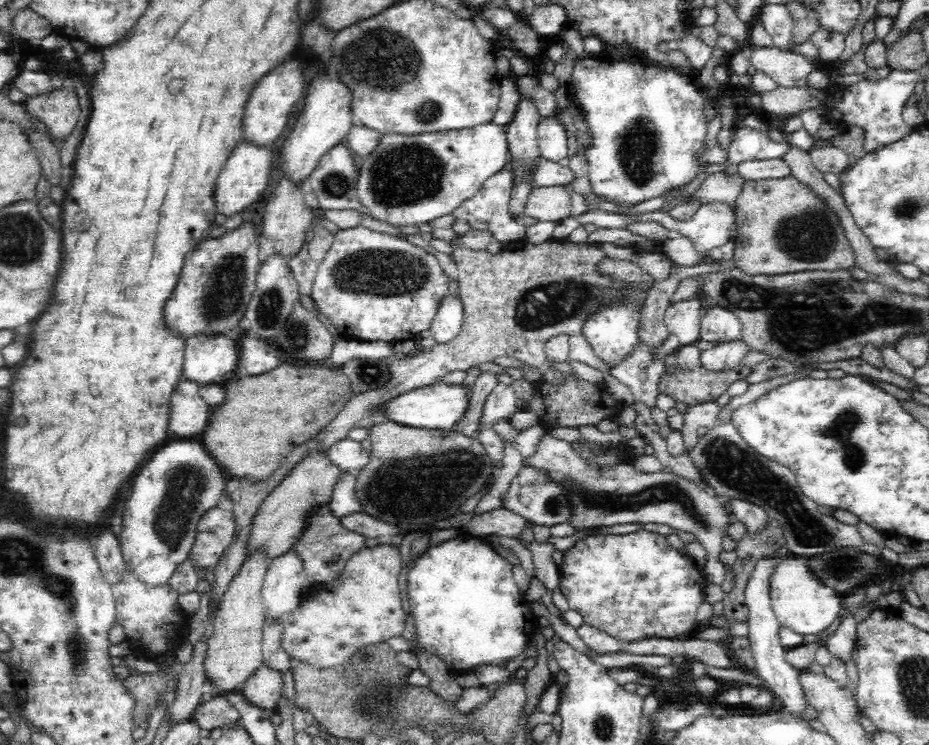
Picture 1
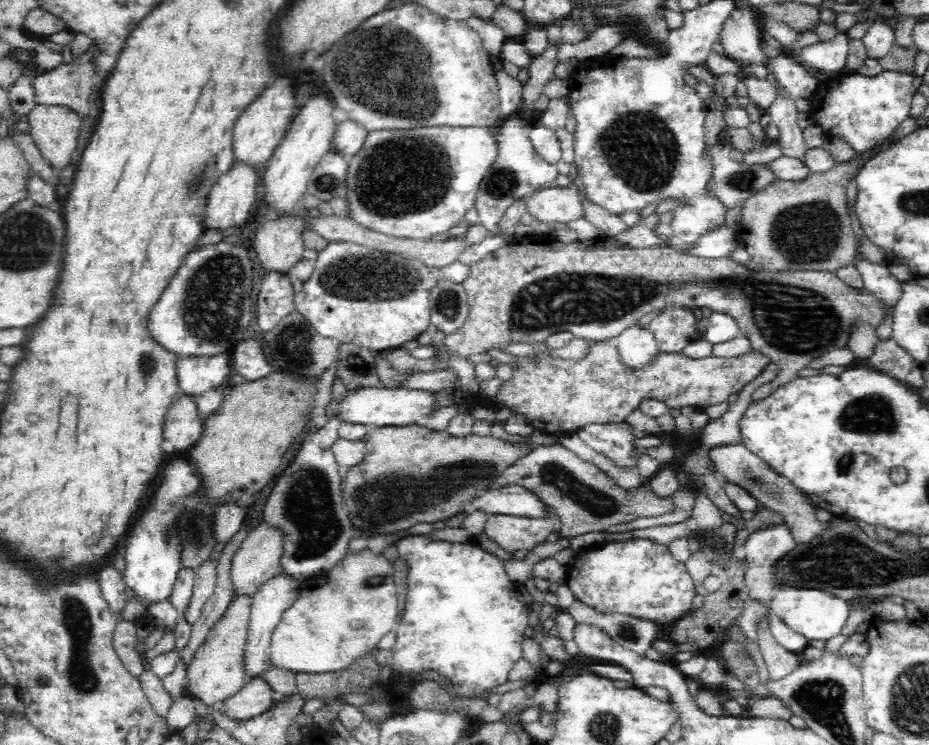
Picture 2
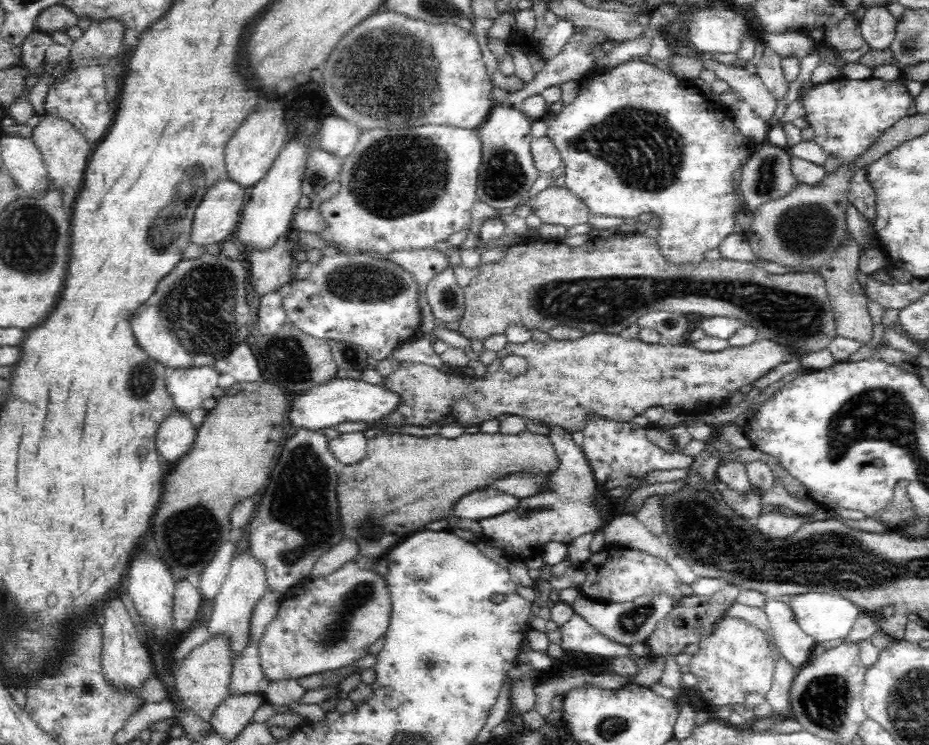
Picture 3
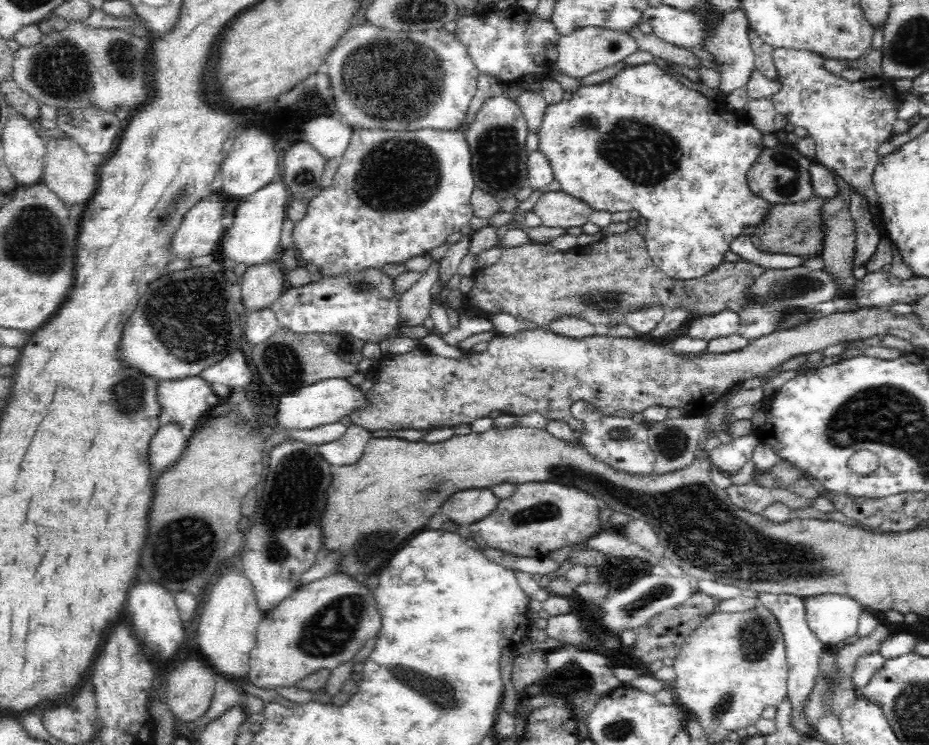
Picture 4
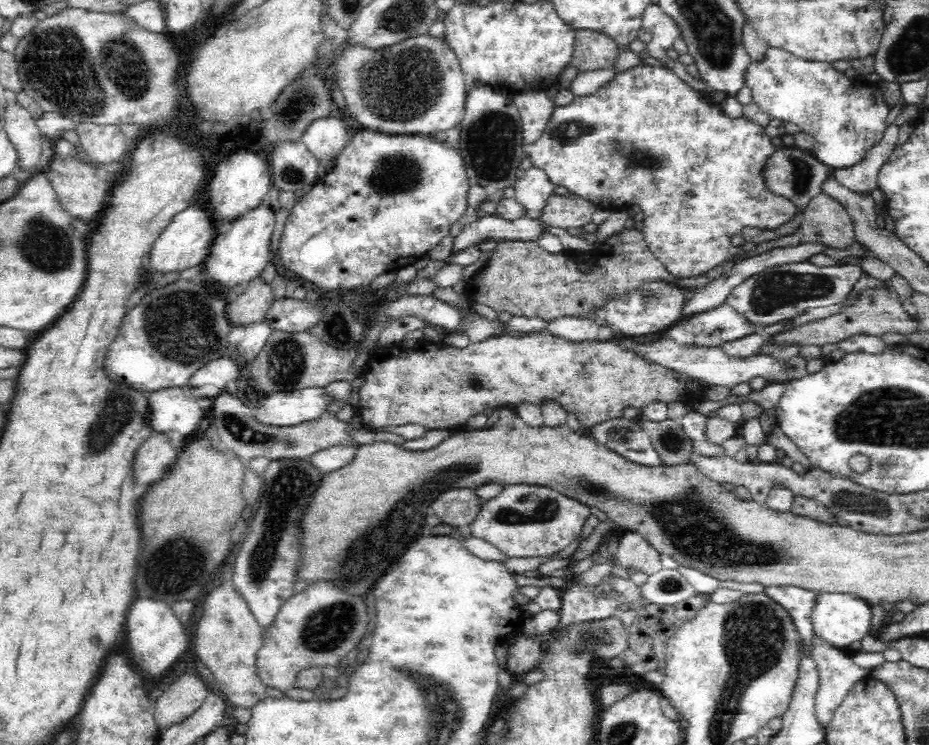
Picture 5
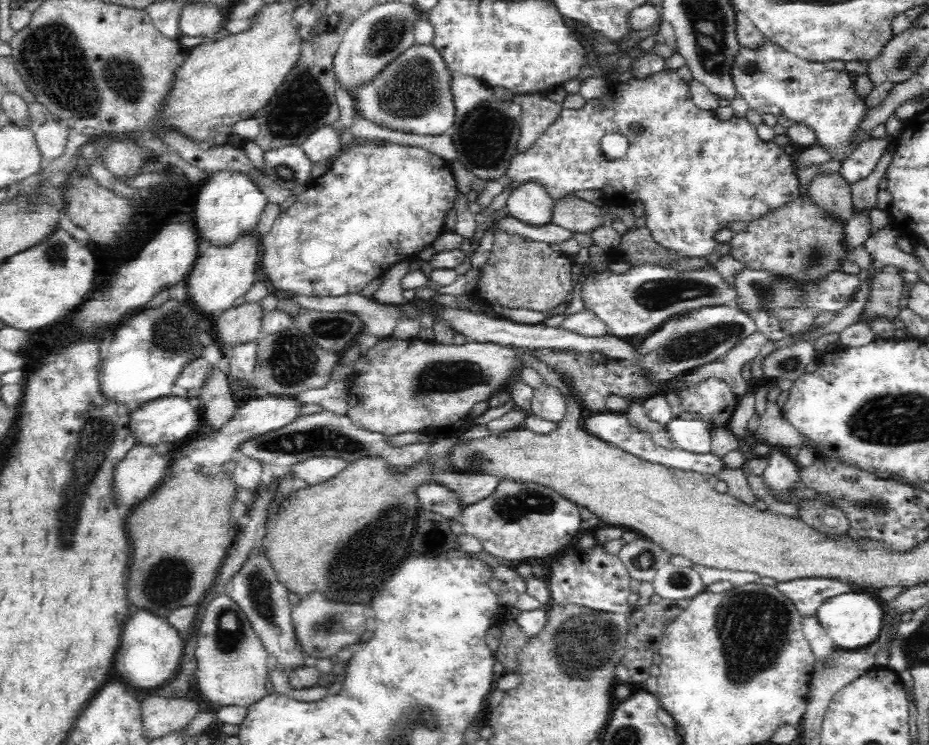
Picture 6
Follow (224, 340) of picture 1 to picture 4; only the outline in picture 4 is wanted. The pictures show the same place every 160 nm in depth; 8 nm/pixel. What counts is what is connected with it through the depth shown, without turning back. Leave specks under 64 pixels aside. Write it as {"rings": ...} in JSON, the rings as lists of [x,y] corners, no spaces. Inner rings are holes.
{"rings":[[[200,376],[159,381],[157,401],[163,422],[179,426],[186,420],[198,422],[202,414],[209,410],[205,400],[212,392],[213,387]]]}

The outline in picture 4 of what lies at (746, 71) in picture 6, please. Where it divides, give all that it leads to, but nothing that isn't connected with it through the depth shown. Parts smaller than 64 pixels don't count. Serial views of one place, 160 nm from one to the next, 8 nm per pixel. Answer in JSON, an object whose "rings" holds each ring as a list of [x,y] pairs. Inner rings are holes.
{"rings":[[[776,48],[773,50],[773,61],[775,72],[777,72],[775,80],[780,84],[780,90],[770,96],[770,103],[772,103],[775,113],[784,116],[784,120],[790,122],[792,126],[800,126],[800,128],[808,130],[807,136],[814,139],[816,146],[813,158],[815,162],[840,174],[852,189],[856,189],[858,193],[868,197],[874,224],[878,226],[881,220],[872,182],[875,166],[879,161],[877,148],[892,135],[898,114],[898,104],[902,95],[896,91],[892,80],[886,77],[868,77],[861,81],[849,82],[841,75],[832,74],[824,68],[822,57],[807,52],[807,50]]]}

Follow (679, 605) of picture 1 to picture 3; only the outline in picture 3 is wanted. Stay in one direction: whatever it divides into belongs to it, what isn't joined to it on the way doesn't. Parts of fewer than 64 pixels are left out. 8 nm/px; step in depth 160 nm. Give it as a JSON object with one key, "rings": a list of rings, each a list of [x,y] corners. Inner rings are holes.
{"rings":[[[605,547],[597,553],[592,553],[588,560],[582,563],[582,569],[588,576],[586,582],[579,587],[584,596],[622,602],[632,600],[638,595],[664,591],[664,593],[672,593],[676,602],[684,597],[678,589],[681,581],[668,565],[668,561],[654,558],[639,550]]]}

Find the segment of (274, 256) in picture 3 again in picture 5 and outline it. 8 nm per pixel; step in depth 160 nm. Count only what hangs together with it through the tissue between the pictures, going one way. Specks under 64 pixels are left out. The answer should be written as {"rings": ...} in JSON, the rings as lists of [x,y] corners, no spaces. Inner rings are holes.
{"rings":[[[257,277],[246,285],[244,293],[226,306],[226,319],[231,327],[259,324],[266,321],[268,310],[275,302],[271,285]]]}

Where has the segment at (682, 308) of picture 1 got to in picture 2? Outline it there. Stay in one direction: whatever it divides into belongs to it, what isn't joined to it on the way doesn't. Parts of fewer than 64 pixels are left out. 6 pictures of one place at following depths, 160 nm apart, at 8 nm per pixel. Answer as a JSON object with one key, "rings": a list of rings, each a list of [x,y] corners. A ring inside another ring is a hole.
{"rings":[[[668,308],[656,314],[649,323],[658,350],[672,354],[683,352],[686,345],[701,338],[697,320],[692,312],[682,308]]]}

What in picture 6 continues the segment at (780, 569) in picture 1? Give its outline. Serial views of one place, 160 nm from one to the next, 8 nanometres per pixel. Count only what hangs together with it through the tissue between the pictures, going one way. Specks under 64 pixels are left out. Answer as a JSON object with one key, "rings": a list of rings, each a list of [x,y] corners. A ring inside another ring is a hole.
{"rings":[[[870,592],[842,593],[827,598],[818,607],[816,616],[836,649],[858,651],[878,640],[884,626],[884,603]]]}

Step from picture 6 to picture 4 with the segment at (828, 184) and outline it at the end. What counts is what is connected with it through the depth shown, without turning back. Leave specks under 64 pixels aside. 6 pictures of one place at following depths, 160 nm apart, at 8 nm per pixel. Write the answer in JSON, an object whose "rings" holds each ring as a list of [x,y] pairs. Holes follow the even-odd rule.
{"rings":[[[835,173],[834,181],[838,184],[838,196],[824,200],[820,205],[818,216],[821,222],[821,258],[824,262],[824,269],[838,277],[840,281],[840,293],[850,291],[854,292],[854,284],[857,282],[854,279],[853,271],[851,270],[851,262],[855,255],[855,220],[852,218],[850,206],[850,186],[844,181],[840,174]]]}

